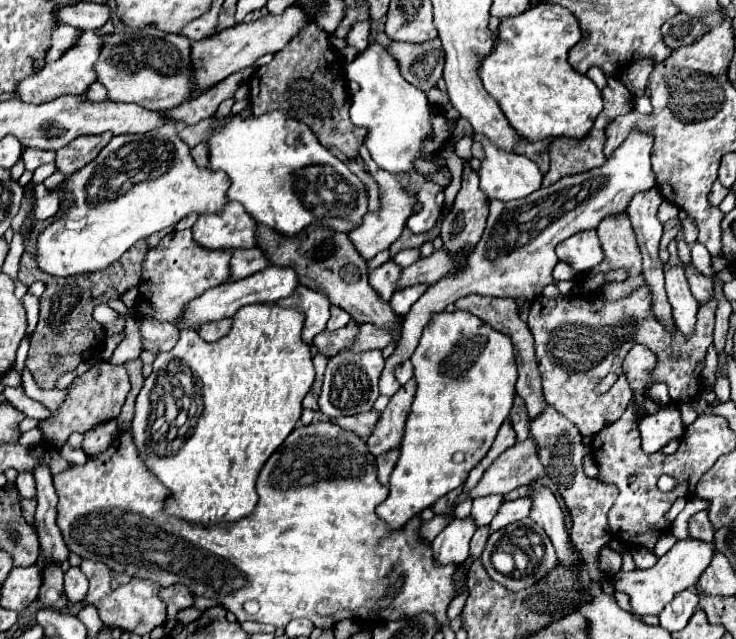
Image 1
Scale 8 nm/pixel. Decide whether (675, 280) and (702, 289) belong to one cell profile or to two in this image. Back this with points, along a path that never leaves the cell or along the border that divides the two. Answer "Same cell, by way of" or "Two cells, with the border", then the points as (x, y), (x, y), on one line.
Two cells, with the border (685, 265), (686, 278), (688, 279), (693, 297), (699, 302), (699, 305)

